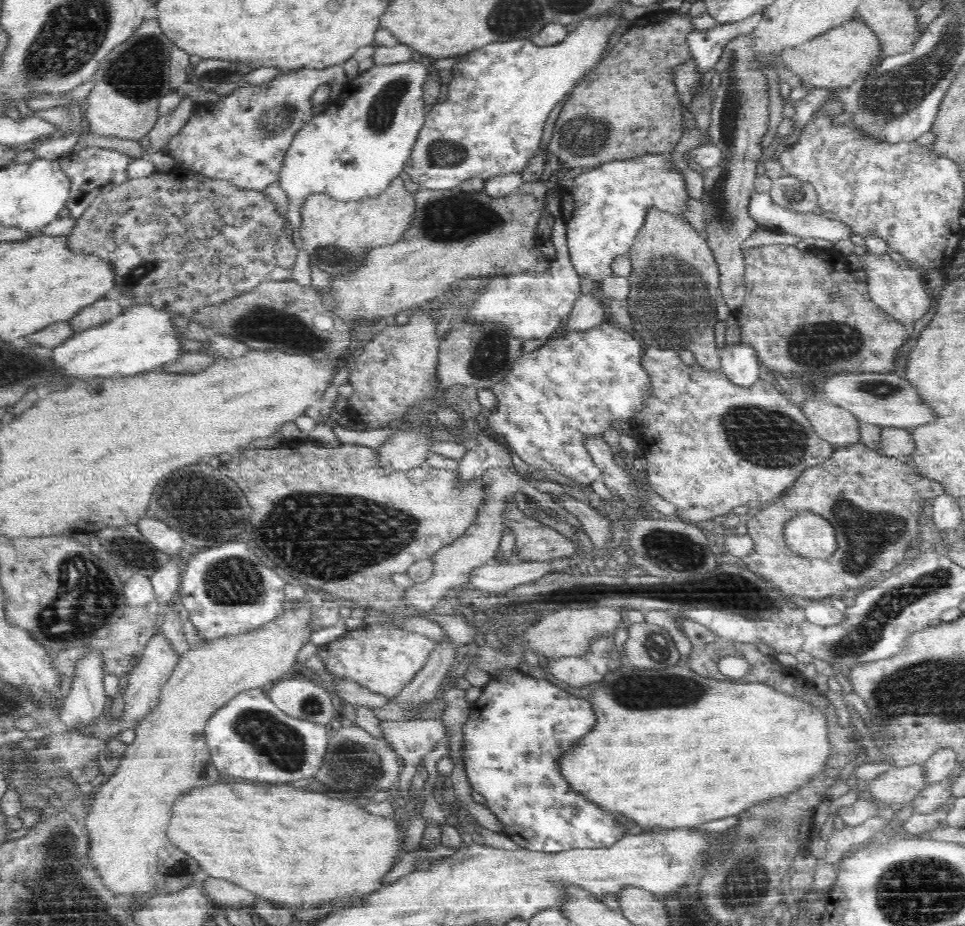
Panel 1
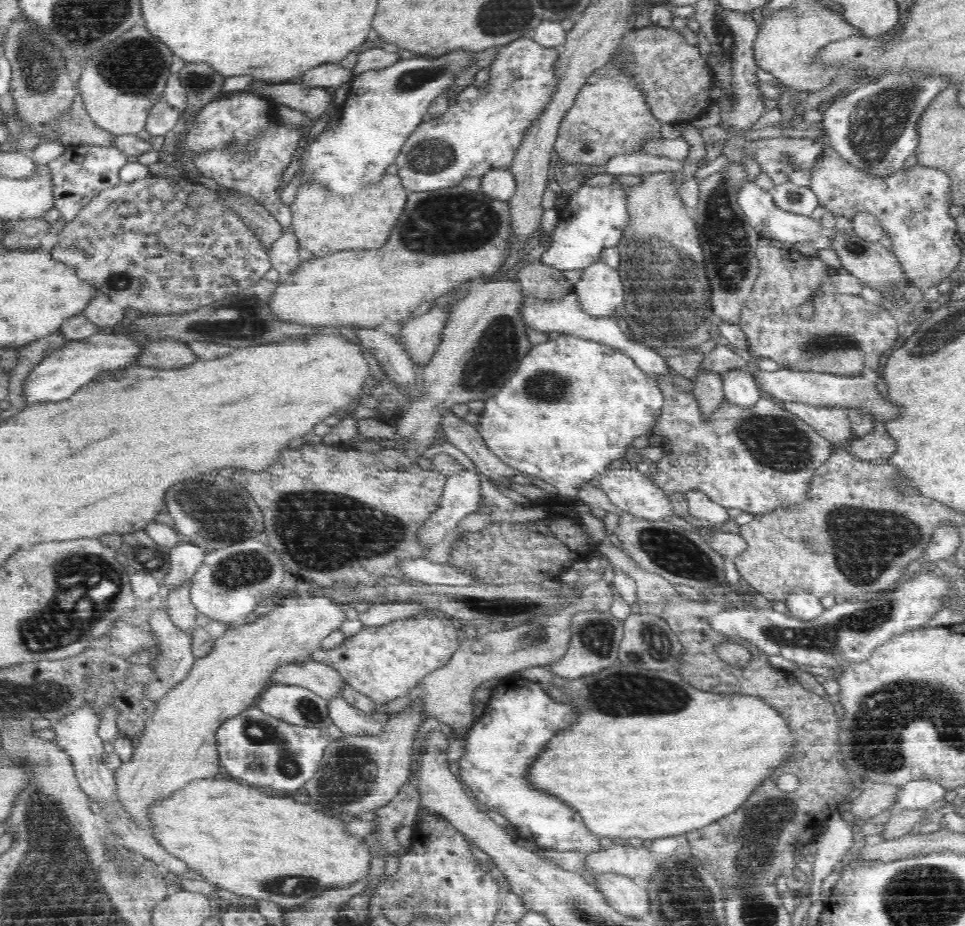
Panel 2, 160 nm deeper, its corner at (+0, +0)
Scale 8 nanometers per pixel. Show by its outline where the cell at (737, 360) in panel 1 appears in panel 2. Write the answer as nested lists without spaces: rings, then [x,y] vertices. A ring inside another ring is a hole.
[[[733,368],[723,373],[722,379],[723,395],[728,402],[744,407],[756,406],[760,389],[748,369]]]

